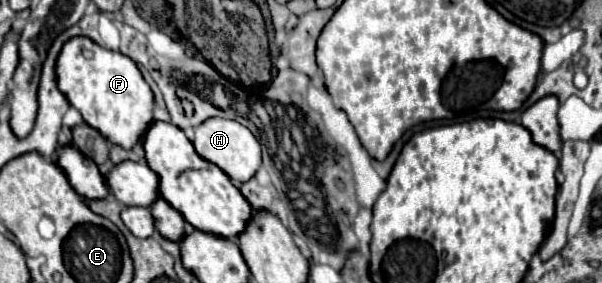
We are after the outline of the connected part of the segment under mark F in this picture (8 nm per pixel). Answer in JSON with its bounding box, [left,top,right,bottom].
[56,36,154,150]

